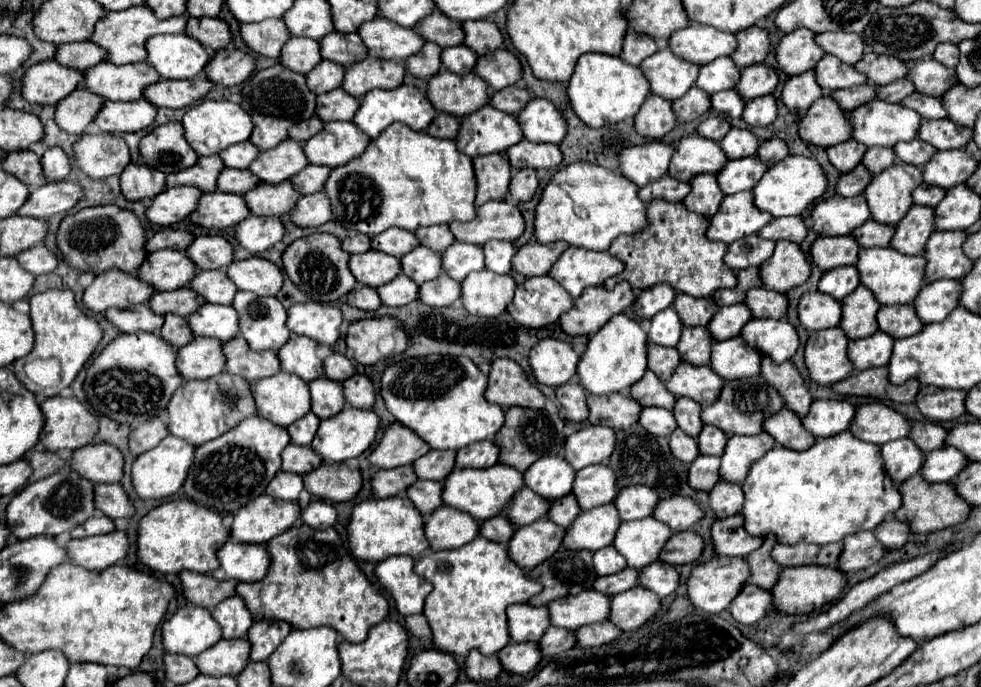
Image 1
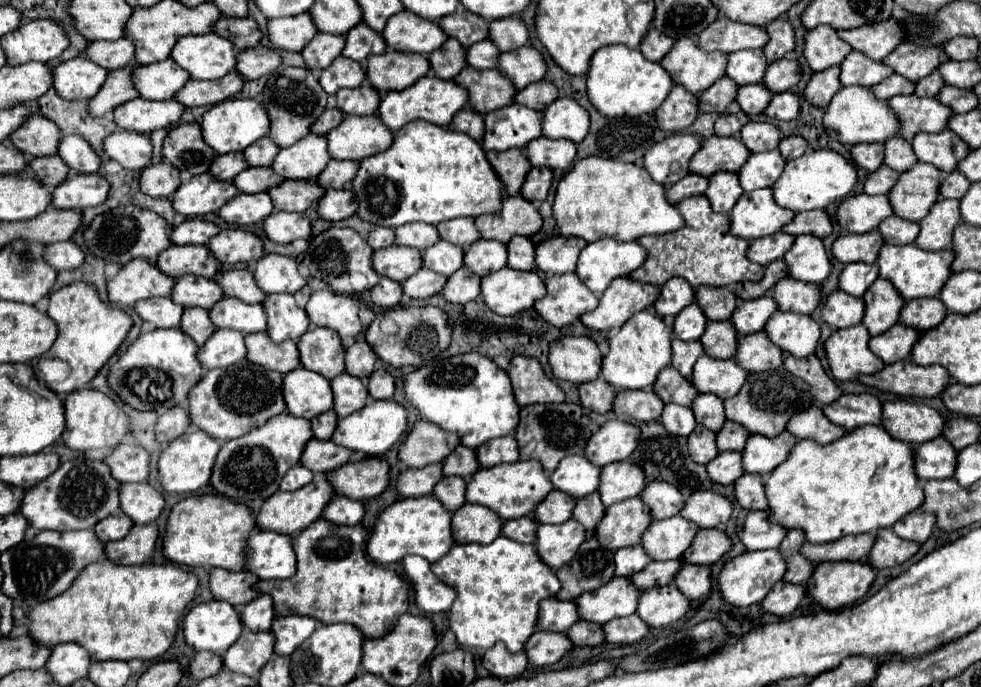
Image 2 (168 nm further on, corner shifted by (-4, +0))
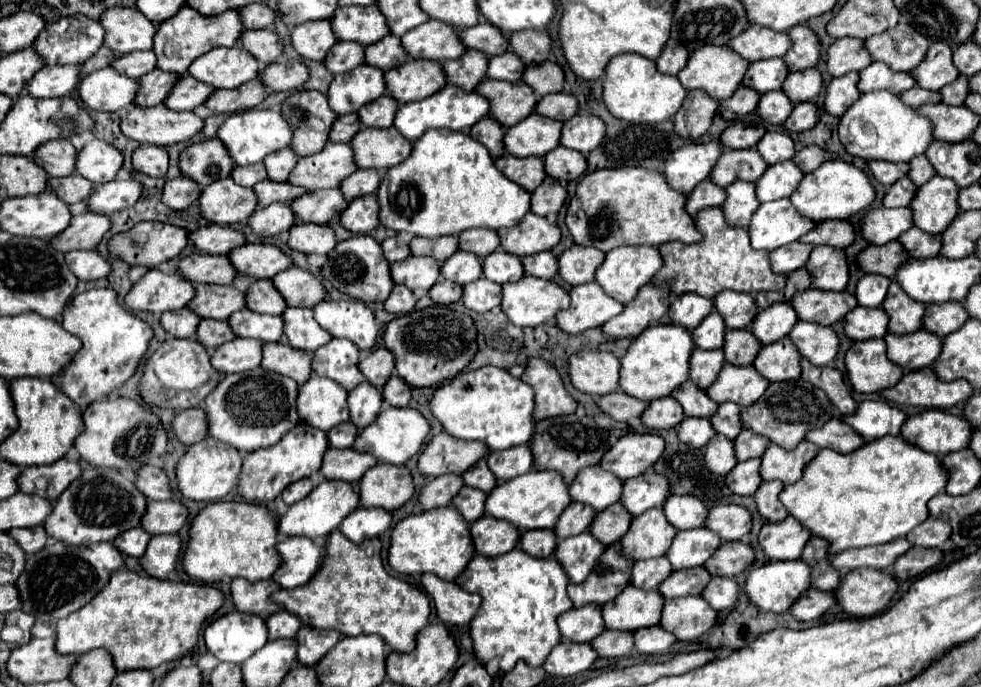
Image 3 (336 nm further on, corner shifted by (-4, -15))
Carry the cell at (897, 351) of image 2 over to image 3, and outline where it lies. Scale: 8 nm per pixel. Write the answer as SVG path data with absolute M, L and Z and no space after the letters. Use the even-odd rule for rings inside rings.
M919 329L911 335L885 335L887 341L887 355L893 363L901 365L905 373L929 367L941 351L941 337L937 337L931 331Z

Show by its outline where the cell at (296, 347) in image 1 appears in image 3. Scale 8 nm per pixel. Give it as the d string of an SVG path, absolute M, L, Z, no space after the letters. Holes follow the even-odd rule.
M333 339L319 347L313 355L313 371L337 381L347 391L365 381L359 371L359 349L349 339Z

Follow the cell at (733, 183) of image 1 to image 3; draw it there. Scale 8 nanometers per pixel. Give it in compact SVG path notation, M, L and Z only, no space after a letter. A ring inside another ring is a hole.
M783 161L783 163L771 165L765 171L765 175L755 183L759 201L765 203L765 201L789 197L795 191L795 187L801 183L803 175L805 173L793 161Z

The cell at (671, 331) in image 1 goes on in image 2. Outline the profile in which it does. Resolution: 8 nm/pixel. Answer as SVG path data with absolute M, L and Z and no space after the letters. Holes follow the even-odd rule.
M689 304L673 320L673 336L679 340L699 340L707 324L705 314L697 304Z

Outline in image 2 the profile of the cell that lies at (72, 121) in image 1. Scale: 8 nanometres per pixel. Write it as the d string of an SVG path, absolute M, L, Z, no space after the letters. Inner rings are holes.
M131 66L111 70L107 74L107 80L101 86L101 90L89 100L87 112L93 118L103 118L111 110L115 110L119 104L133 100L135 96L139 96L139 94L137 94L137 90L133 88L133 82L131 82Z

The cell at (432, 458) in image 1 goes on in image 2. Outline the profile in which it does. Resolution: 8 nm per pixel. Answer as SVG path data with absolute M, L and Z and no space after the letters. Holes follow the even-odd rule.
M465 446L455 448L455 452L451 452L451 456L447 456L447 460L443 460L441 464L443 464L443 476L463 476L463 478L467 478L479 468L479 464L475 460L475 450L465 448Z

